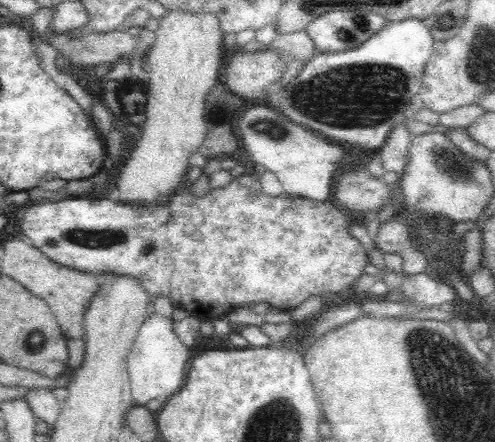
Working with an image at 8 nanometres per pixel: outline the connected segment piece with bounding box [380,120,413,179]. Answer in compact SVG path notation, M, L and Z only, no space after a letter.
M405 120L398 124L381 146L380 158L385 172L394 172L398 178L402 177L408 164L409 146L413 137L405 127Z

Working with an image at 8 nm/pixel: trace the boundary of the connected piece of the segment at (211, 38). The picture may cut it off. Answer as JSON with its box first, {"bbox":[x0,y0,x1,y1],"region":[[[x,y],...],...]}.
{"bbox":[112,9,226,205],"region":[[[174,9],[173,11],[165,11],[165,15],[159,19],[154,42],[152,43],[152,47],[148,50],[146,57],[149,65],[149,79],[146,82],[148,95],[146,100],[147,122],[142,126],[143,134],[140,140],[134,145],[132,152],[130,152],[130,157],[126,159],[126,163],[122,166],[122,170],[120,170],[118,174],[118,179],[116,180],[116,195],[112,195],[116,202],[130,203],[130,205],[155,205],[156,203],[162,202],[162,200],[166,200],[166,198],[184,182],[184,174],[186,174],[190,166],[188,158],[193,152],[198,152],[200,143],[207,134],[206,123],[204,121],[204,101],[206,101],[208,96],[207,93],[217,84],[221,64],[226,58],[226,53],[223,48],[224,35],[224,32],[220,29],[220,21],[218,21],[216,14],[212,13],[212,11],[192,13],[190,11],[182,11],[182,9]]]}

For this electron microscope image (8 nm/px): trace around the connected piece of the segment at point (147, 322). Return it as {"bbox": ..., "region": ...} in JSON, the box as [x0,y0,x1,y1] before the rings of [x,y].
{"bbox":[127,309,190,406],"region":[[[154,309],[153,314],[147,316],[140,326],[127,360],[133,402],[140,406],[150,400],[160,400],[166,403],[173,394],[180,390],[181,386],[184,386],[190,359],[190,347],[176,337],[172,318]]]}

